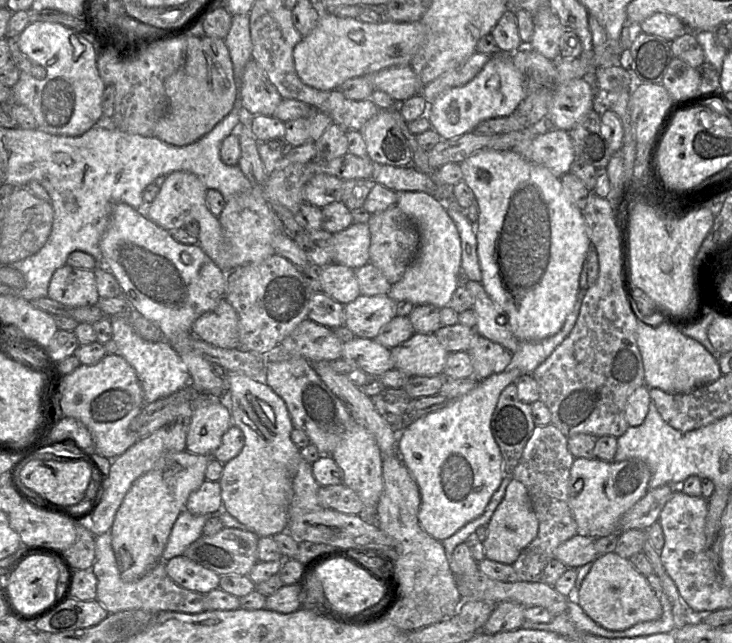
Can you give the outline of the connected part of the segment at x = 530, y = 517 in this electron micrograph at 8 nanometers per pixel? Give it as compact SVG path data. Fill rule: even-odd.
M512 479L487 525L488 536L483 542L485 557L496 562L513 564L521 552L535 539L538 527L539 522L527 488L520 481Z

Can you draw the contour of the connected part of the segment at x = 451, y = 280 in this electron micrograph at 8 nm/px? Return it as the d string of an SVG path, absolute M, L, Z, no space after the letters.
M422 191L397 192L398 206L409 216L420 233L420 246L415 259L406 268L403 277L386 294L393 300L409 301L415 306L431 304L446 307L459 285L461 272L461 239L454 221L444 205L434 196Z

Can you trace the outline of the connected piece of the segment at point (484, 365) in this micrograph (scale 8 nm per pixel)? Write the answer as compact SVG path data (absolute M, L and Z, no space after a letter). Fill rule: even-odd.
M481 335L473 338L466 352L474 368L473 377L478 381L503 372L512 359L512 353L507 349Z

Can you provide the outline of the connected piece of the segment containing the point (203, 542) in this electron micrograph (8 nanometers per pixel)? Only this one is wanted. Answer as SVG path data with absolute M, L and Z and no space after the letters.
M224 527L214 535L202 535L186 548L183 555L219 576L248 576L254 565L259 562L259 538L252 531Z

